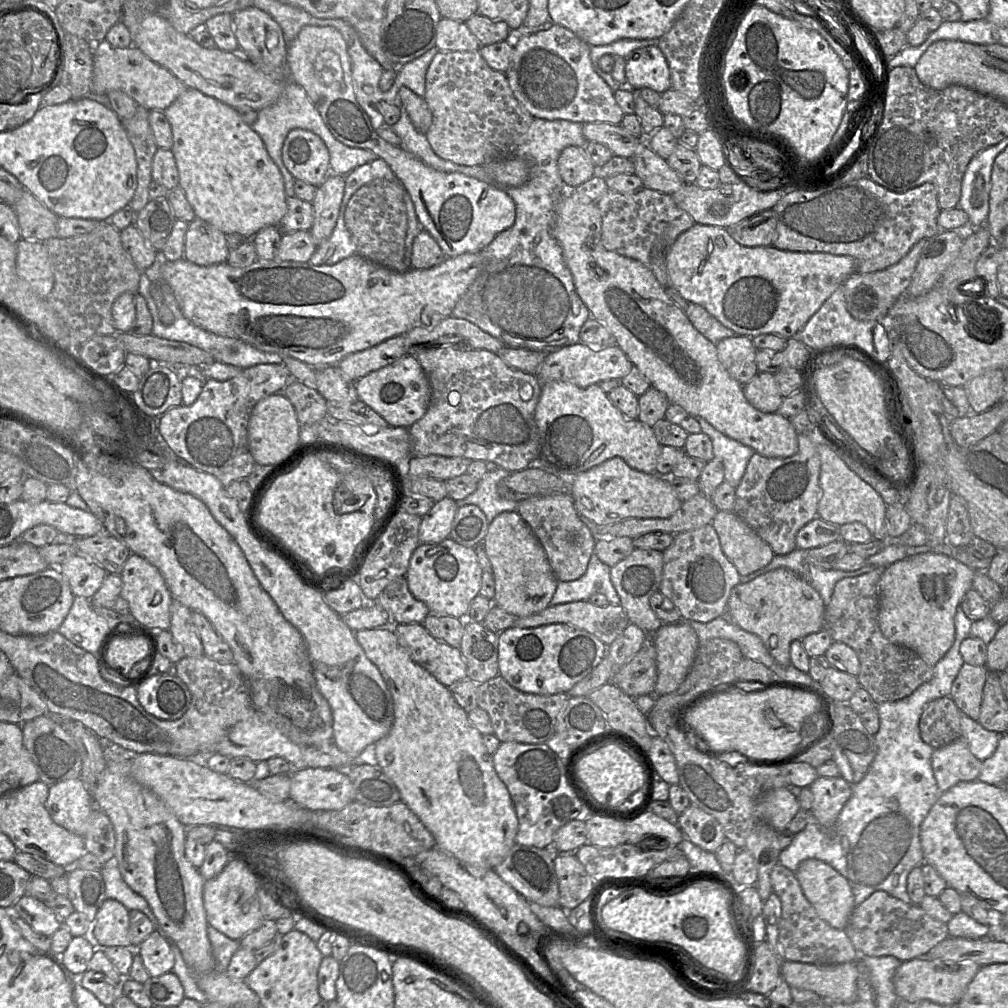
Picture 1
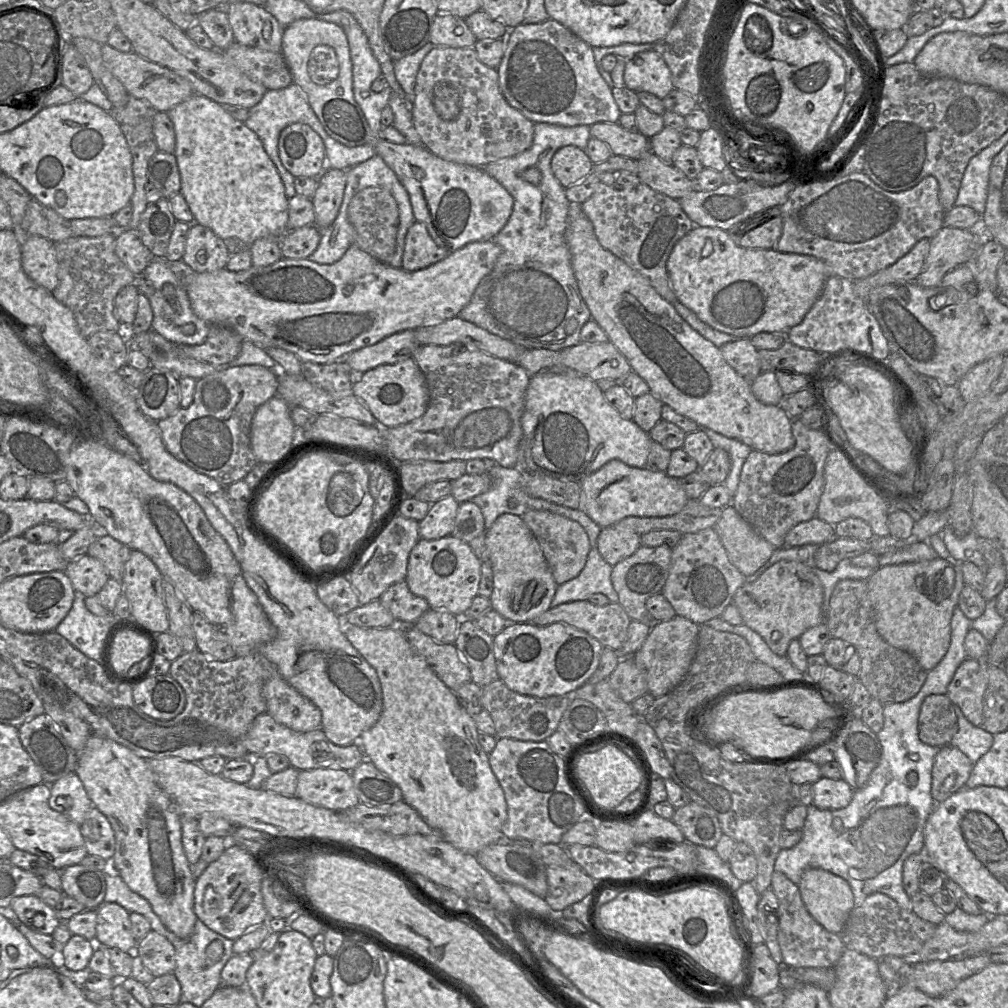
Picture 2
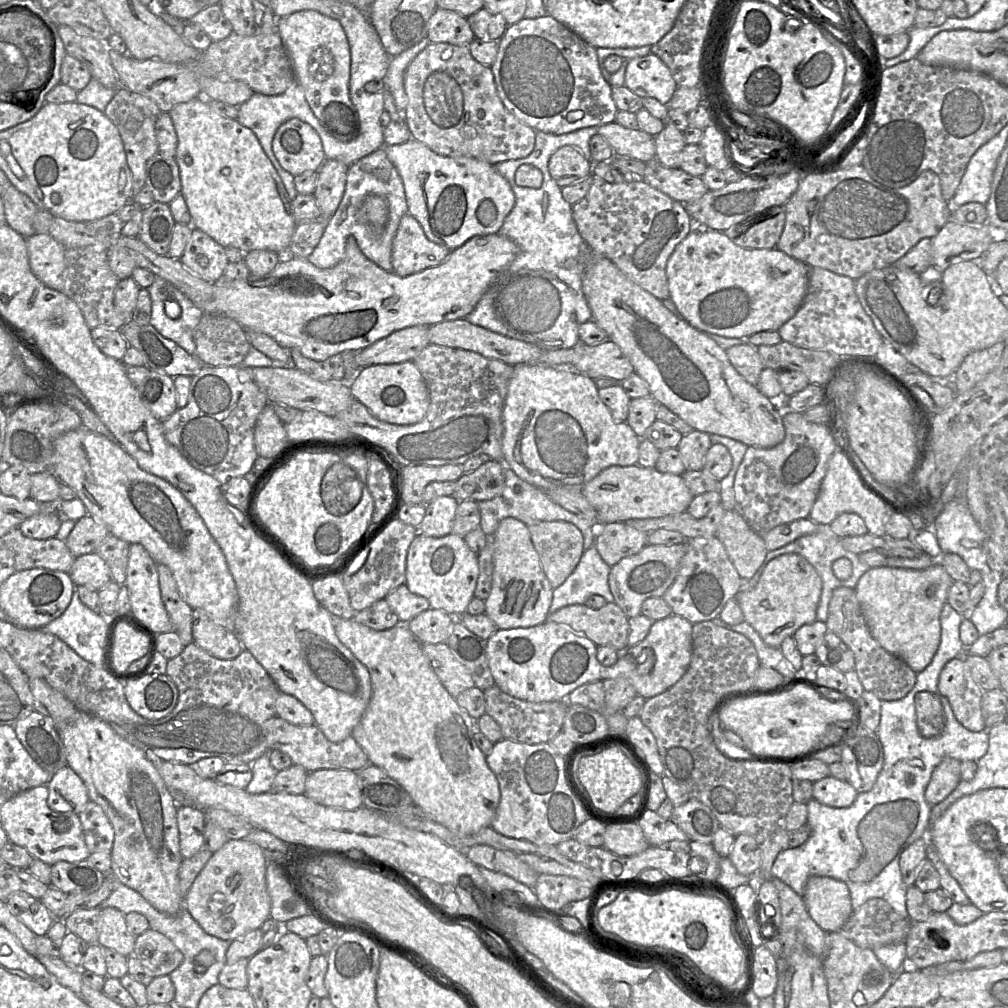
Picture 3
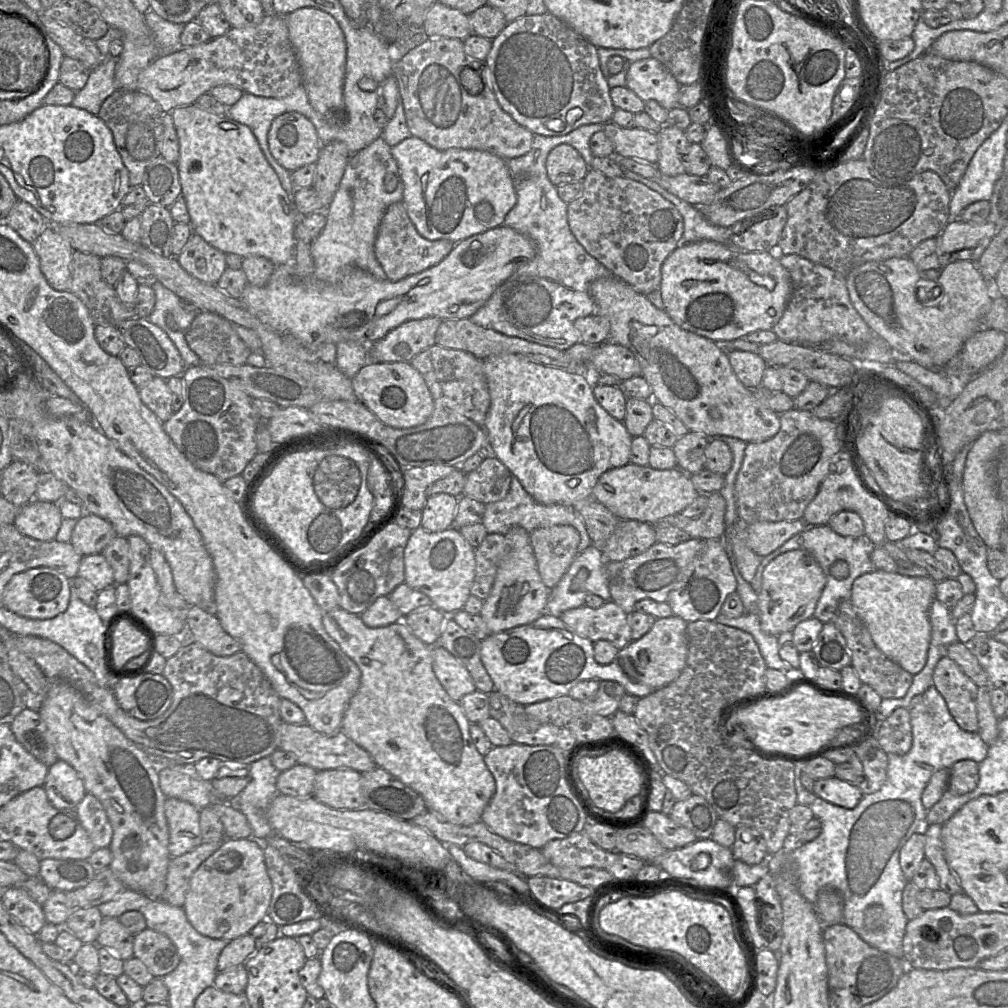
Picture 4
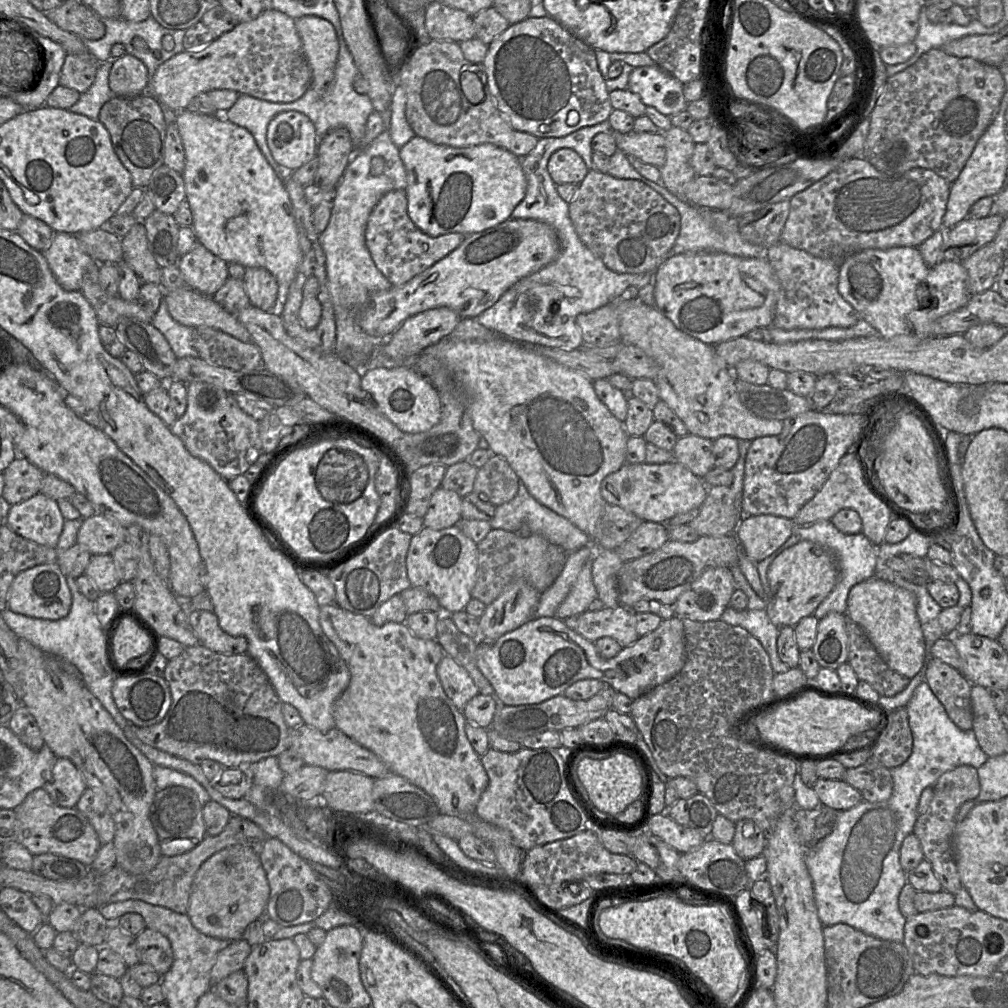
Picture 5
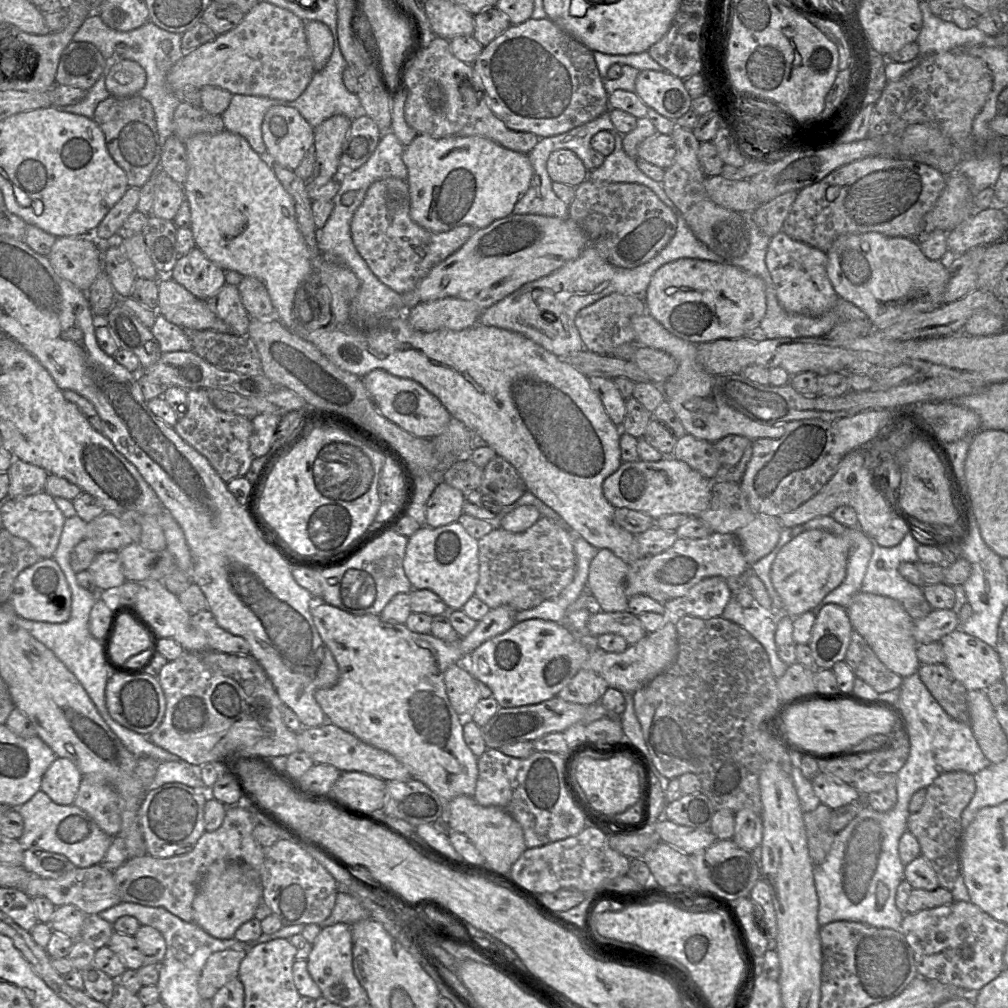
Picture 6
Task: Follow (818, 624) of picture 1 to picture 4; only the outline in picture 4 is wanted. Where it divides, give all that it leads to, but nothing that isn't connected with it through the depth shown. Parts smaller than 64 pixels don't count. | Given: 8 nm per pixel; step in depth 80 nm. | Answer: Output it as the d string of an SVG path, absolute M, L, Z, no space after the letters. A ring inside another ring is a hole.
M790 550L773 559L762 573L762 587L758 593L758 616L761 629L778 636L793 631L802 621L814 617L817 602L826 584L826 576L814 559L804 550Z

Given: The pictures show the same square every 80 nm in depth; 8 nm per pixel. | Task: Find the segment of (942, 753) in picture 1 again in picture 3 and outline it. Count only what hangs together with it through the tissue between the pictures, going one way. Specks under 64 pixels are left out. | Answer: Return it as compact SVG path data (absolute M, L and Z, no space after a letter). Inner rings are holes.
M946 757L933 770L925 789L925 800L931 805L942 802L961 781L961 761Z

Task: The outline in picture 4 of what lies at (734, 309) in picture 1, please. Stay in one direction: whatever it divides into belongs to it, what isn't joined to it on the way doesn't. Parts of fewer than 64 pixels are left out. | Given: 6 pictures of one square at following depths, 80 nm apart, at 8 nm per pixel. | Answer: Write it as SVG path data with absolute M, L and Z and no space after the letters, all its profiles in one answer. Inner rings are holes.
M701 240L680 244L663 262L659 291L664 311L681 328L716 343L729 343L748 334L771 330L781 319L791 296L789 272L781 265L777 249L774 253L741 251L721 243Z

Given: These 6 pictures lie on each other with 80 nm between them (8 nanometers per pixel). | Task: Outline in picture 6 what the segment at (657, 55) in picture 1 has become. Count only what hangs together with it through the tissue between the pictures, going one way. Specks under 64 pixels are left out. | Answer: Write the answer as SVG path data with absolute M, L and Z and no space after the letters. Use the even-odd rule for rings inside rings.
M639 71L635 92L647 107L672 121L691 109L692 98L683 80L667 71Z

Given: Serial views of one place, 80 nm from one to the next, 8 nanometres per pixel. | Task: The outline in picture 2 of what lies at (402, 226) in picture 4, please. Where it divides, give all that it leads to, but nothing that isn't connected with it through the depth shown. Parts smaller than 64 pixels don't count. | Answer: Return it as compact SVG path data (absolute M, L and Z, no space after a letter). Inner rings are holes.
M415 221L406 234L401 268L406 271L421 270L444 259L447 254L446 249L434 242L426 226Z

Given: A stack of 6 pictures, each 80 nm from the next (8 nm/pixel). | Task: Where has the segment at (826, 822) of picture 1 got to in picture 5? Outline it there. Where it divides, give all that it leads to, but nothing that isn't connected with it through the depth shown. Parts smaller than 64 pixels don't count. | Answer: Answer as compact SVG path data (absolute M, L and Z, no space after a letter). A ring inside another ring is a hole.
M819 778L813 789L822 805L838 811L849 810L863 801L861 791L844 780Z

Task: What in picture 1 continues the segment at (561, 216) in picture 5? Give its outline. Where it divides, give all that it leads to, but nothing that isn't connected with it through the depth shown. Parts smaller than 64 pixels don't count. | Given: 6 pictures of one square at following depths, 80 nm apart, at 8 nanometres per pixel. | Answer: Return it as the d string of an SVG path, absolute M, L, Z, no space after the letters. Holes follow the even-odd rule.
M534 118L526 141L517 149L515 156L530 163L528 181L518 187L497 184L514 201L516 217L514 224L495 236L480 253L481 269L473 283L459 298L451 316L466 319L483 331L496 337L504 345L550 353L580 342L582 325L591 316L587 306L576 292L572 274L567 267L561 247L554 237L555 206L566 187L560 178L557 161L561 151L569 146L585 146L583 124L568 120L545 120Z

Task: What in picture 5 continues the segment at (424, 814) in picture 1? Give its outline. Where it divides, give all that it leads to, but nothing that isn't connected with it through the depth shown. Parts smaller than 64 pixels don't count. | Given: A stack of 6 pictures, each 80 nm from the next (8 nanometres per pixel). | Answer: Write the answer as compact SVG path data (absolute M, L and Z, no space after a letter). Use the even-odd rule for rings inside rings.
M335 603L320 607L319 624L325 635L336 646L339 655L346 663L350 672L348 687L333 705L335 727L362 747L373 752L388 767L389 772L405 778L424 790L437 805L439 814L460 818L476 816L476 805L481 794L488 786L488 776L481 764L480 756L474 751L465 734L466 719L463 712L458 710L447 697L438 678L437 665L445 654L437 640L427 640L415 636L405 623L388 622L382 626L376 626L371 622L370 618L360 614L354 614L339 607Z

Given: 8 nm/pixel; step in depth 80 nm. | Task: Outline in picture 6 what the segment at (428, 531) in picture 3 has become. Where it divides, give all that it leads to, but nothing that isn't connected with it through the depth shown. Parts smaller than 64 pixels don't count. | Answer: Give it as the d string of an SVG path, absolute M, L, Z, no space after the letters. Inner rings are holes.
M440 482L426 504L425 525L428 527L440 527L457 522L463 512L464 493Z

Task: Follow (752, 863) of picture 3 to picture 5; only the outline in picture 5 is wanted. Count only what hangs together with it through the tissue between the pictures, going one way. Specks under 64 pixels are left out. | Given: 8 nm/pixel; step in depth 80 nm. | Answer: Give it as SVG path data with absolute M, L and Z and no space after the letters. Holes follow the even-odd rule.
M742 819L735 823L735 835L732 841L736 853L749 860L764 853L767 835L751 819Z

